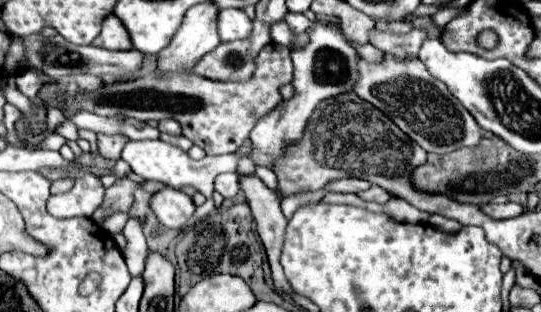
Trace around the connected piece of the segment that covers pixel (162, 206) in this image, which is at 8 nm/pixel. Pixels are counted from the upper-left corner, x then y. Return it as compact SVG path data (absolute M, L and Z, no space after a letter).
M164 186L152 194L150 208L162 226L180 230L192 216L192 198L180 190Z

